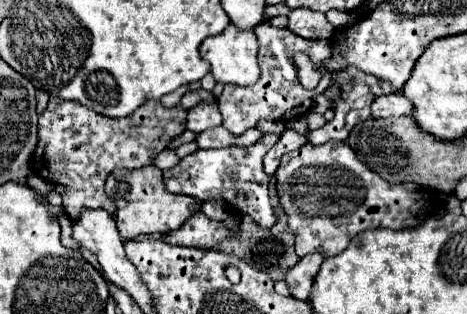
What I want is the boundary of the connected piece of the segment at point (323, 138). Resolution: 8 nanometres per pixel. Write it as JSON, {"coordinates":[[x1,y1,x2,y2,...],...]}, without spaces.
{"coordinates":[[348,67,350,73,344,75,344,83,336,83,338,89,340,89,340,99,334,103,334,119,330,123,326,123,324,127,316,129,316,131,310,131,308,133,308,139,312,145,322,145,330,139,338,139,338,141,346,141,350,131,354,129,354,125,370,119,370,103,376,99,376,95,388,95,388,93,396,93,394,87,390,83,384,83,356,67]]}

